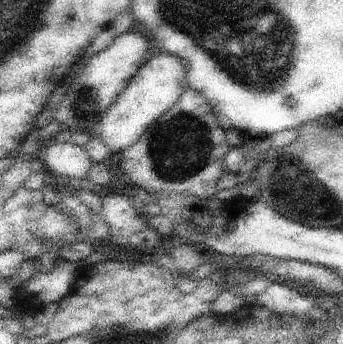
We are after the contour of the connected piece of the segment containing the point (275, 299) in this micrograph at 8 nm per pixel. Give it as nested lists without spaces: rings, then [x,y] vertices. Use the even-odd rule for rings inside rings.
[[[278,279],[272,280],[265,292],[258,295],[257,304],[265,306],[278,314],[293,314],[303,316],[318,302],[315,296],[305,296]]]

